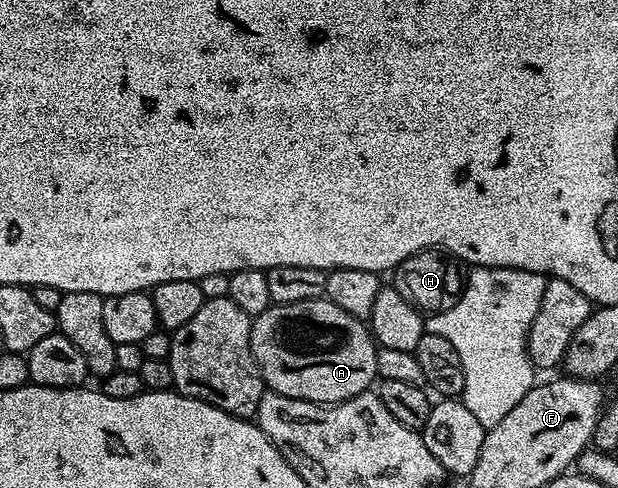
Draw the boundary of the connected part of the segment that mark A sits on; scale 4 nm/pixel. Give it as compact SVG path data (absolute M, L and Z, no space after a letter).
M326 297L278 303L266 308L261 315L252 319L250 345L254 361L258 365L261 377L264 378L265 388L291 399L325 405L341 403L369 390L378 379L378 344L372 338L369 324L365 320L355 319L350 313L346 313L346 309L338 309L338 305L334 305Z

